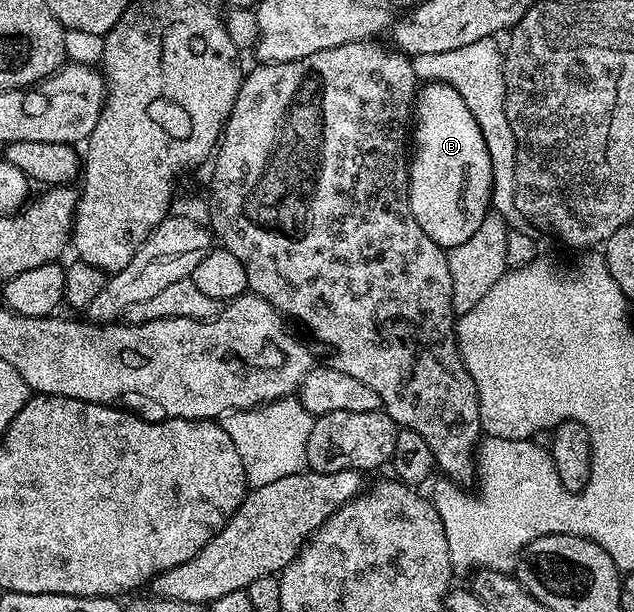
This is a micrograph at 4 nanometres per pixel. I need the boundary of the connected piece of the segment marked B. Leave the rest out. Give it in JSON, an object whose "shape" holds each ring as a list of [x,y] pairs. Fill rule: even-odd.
{"shape":[[[429,81],[427,84],[419,87],[414,103],[414,153],[410,158],[410,169],[408,171],[408,199],[410,208],[414,212],[414,220],[418,220],[418,228],[430,236],[440,246],[449,248],[462,244],[478,231],[482,220],[490,212],[490,203],[492,200],[492,169],[490,168],[490,154],[486,152],[486,140],[482,140],[482,132],[478,128],[478,122],[474,116],[470,116],[470,108],[466,108],[466,100],[458,96],[458,92],[447,82]]]}

